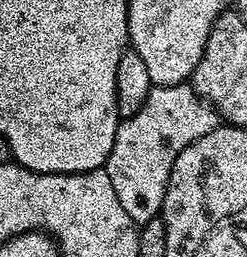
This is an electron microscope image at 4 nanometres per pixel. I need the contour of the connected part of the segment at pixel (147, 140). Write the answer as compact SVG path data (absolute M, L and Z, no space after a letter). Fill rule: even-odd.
M182 83L154 86L143 107L118 124L105 170L119 203L134 222L142 225L160 214L175 159L191 143L216 129L220 121L216 109L201 100L190 84Z

